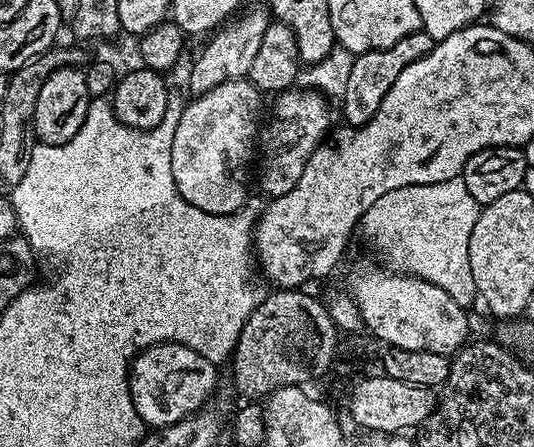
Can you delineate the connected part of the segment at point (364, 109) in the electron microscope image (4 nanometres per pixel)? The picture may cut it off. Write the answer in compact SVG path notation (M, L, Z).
M422 30L407 34L407 38L399 38L395 46L387 46L354 56L354 65L348 77L346 94L339 100L341 112L345 115L344 123L350 128L358 128L371 122L379 106L383 106L383 98L387 98L387 90L395 86L395 78L399 78L399 74L403 74L403 70L407 70L411 62L423 58L423 54L431 54L434 43L431 34Z

